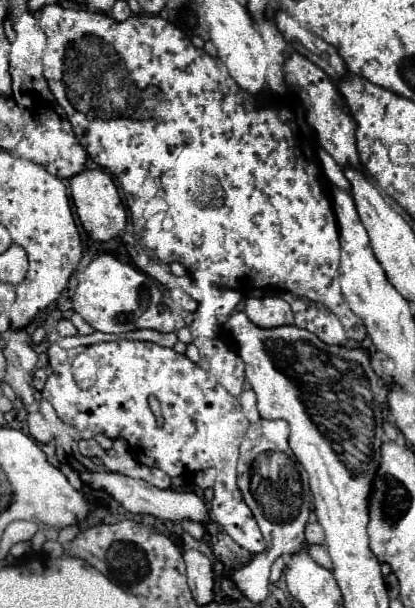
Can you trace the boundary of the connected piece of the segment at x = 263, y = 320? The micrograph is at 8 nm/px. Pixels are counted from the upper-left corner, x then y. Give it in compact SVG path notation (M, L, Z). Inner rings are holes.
M249 297L245 299L245 315L259 327L293 325L293 311L279 297Z

